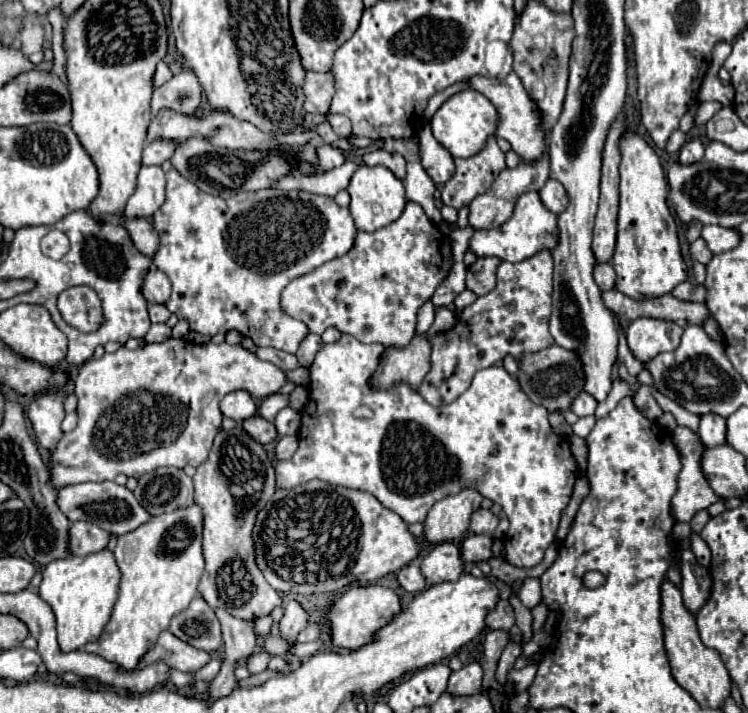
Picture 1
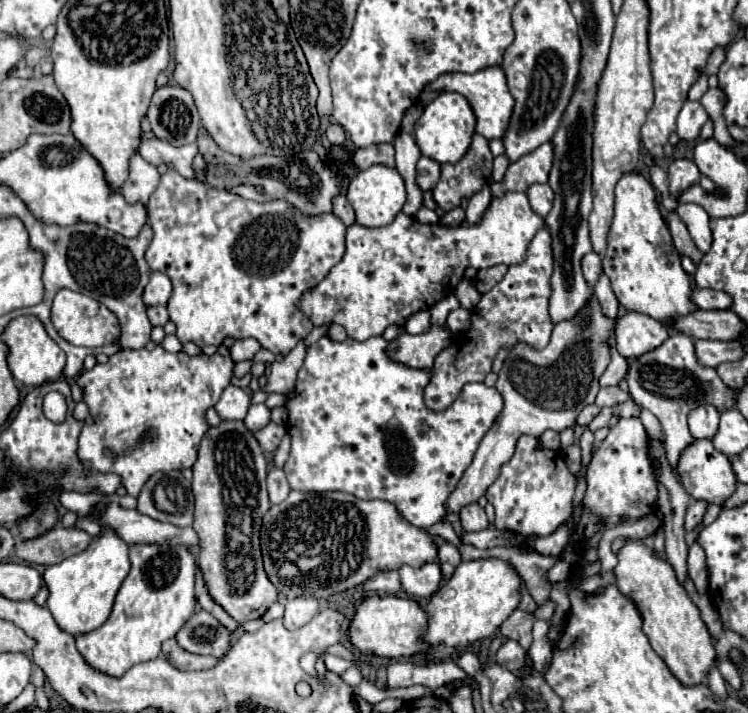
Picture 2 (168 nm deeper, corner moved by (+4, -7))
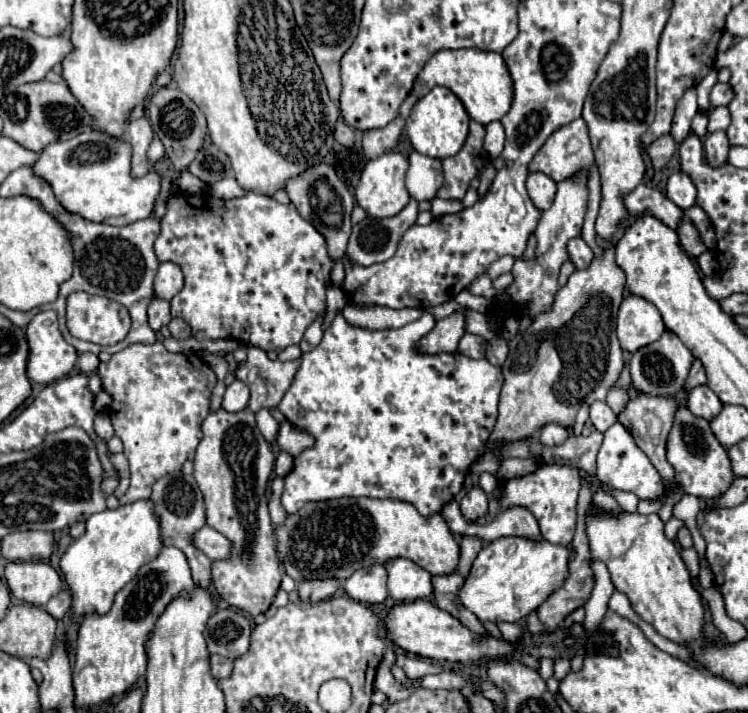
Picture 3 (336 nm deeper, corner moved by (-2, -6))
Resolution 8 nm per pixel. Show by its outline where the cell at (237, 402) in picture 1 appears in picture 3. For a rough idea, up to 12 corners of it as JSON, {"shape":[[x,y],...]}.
{"shape":[[235,380],[227,386],[223,408],[241,412],[247,408],[251,392],[247,384]]}

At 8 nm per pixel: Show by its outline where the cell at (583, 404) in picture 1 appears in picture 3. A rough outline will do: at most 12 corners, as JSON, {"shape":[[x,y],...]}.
{"shape":[[605,402],[591,406],[589,420],[599,432],[617,422]]}

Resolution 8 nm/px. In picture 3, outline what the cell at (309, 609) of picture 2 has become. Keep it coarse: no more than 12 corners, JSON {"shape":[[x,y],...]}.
{"shape":[[305,580],[299,600],[317,604],[329,600],[339,580]]}

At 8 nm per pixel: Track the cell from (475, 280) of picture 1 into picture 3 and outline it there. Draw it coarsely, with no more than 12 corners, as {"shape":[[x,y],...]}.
{"shape":[[499,258],[487,270],[491,280],[511,272],[513,258]]}

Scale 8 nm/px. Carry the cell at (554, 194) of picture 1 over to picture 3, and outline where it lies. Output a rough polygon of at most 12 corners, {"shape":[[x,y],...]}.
{"shape":[[529,174],[527,192],[543,212],[551,208],[557,184],[541,174]]}

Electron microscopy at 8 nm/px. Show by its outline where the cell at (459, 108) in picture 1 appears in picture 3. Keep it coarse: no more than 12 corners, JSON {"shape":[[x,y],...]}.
{"shape":[[443,86],[405,122],[411,146],[455,156],[469,134],[463,102]]}

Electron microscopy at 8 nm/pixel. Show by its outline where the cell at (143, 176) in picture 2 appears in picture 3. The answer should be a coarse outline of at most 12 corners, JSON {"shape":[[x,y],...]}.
{"shape":[[147,118],[127,126],[127,142],[133,148],[131,176],[147,174],[153,164],[147,148],[153,130]]}

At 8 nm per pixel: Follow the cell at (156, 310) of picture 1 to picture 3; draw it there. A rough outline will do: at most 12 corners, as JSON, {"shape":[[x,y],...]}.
{"shape":[[153,298],[147,316],[155,332],[171,320],[169,302]]}

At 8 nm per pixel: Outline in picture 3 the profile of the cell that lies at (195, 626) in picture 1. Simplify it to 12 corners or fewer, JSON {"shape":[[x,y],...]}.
{"shape":[[223,608],[207,620],[211,654],[233,660],[247,652],[251,624]]}

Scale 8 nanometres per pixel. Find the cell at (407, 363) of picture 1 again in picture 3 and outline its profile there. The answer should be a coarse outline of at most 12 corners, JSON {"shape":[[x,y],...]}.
{"shape":[[463,312],[437,320],[419,340],[423,354],[455,354],[465,334]]}

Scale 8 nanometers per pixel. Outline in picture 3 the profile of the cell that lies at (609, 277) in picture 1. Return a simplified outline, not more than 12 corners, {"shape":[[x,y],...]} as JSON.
{"shape":[[583,238],[567,244],[569,260],[577,270],[587,268],[595,258]]}

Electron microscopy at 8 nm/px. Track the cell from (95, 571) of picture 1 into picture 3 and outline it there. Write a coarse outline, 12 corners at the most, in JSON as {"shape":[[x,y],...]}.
{"shape":[[151,500],[91,514],[59,562],[73,618],[105,616],[163,542]]}

